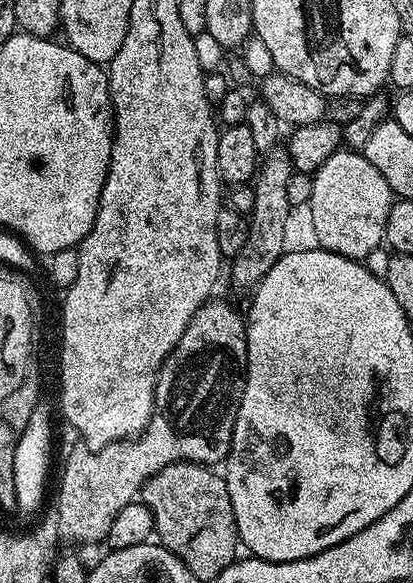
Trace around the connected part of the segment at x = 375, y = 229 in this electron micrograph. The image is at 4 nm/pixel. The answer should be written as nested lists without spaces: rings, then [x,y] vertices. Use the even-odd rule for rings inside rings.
[[[349,148],[336,150],[312,177],[306,210],[310,212],[315,243],[347,259],[365,261],[372,250],[383,245],[386,220],[395,200],[386,178],[363,153]]]

